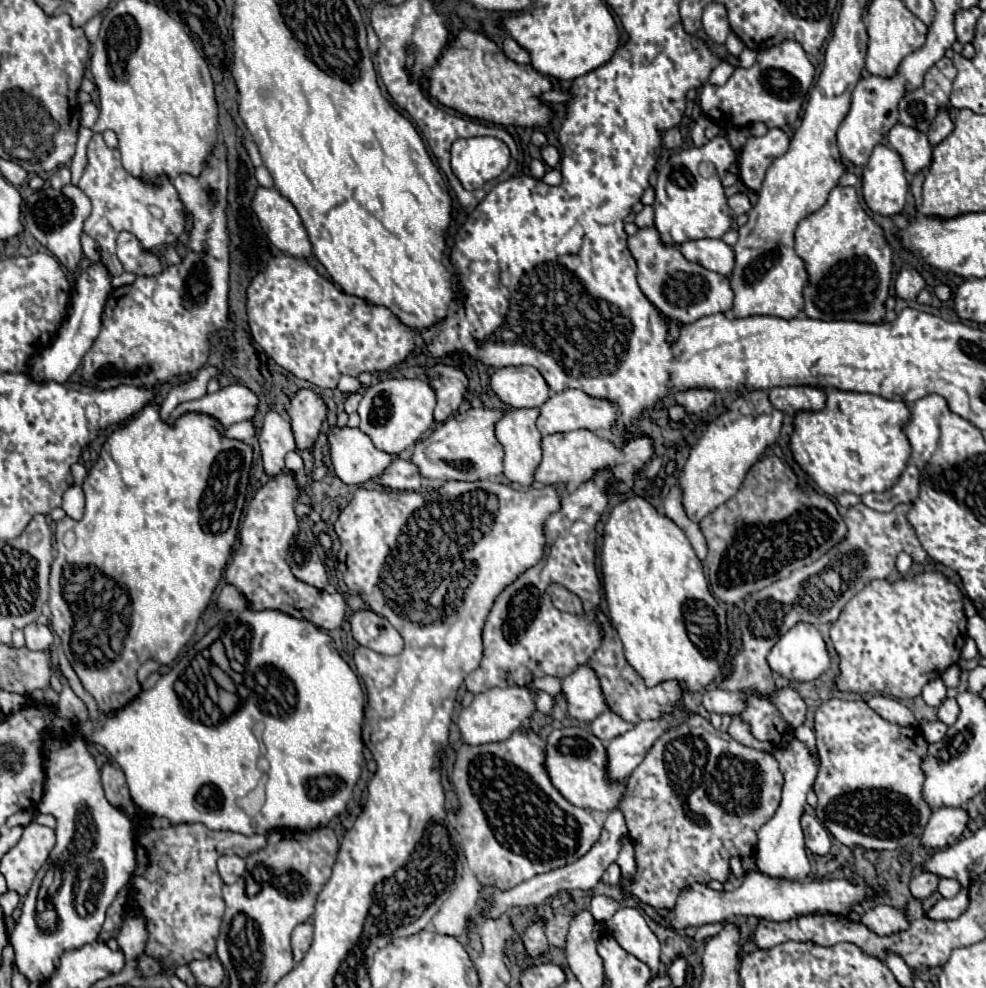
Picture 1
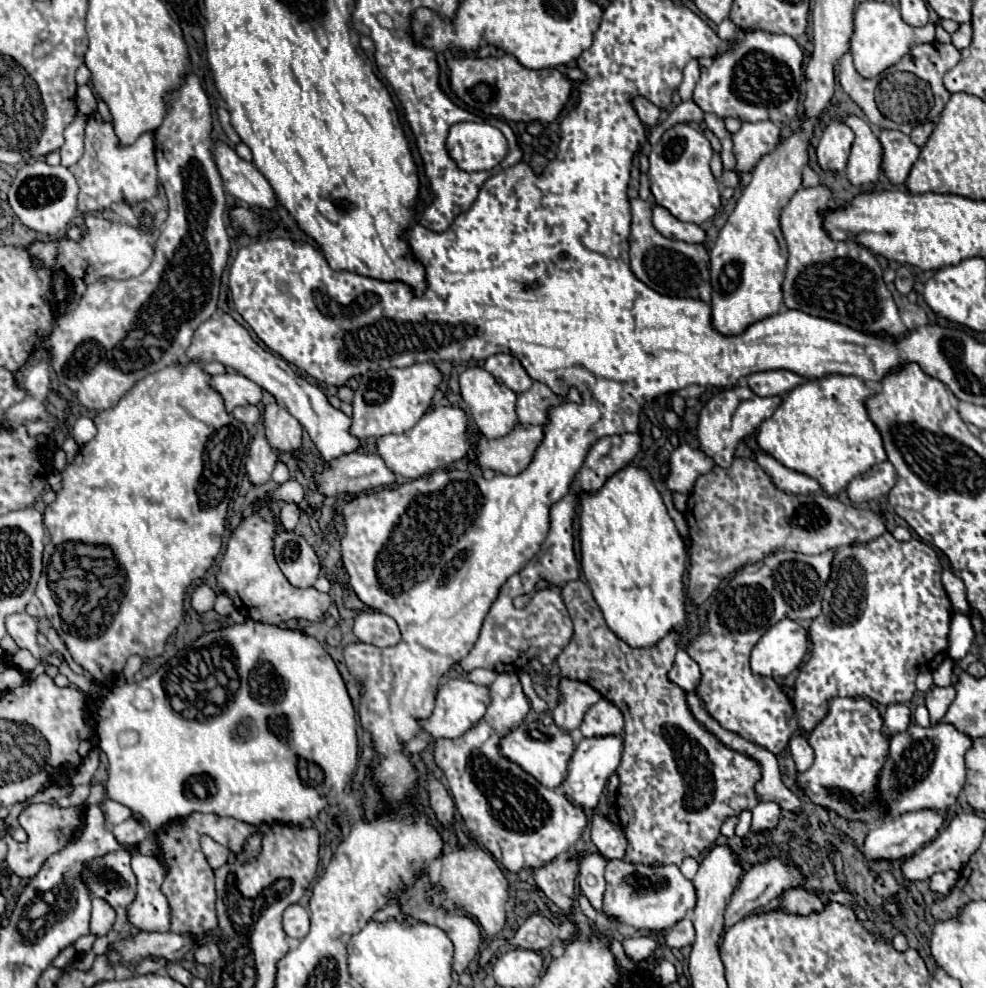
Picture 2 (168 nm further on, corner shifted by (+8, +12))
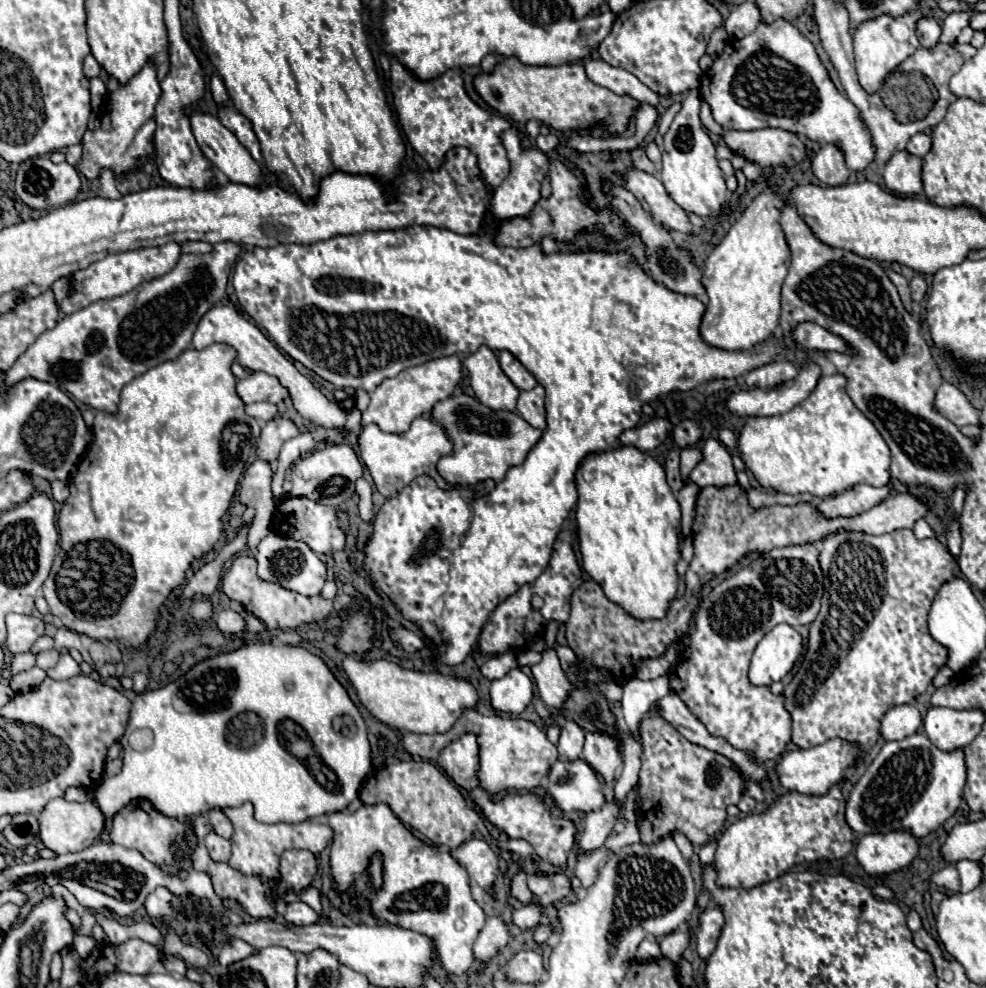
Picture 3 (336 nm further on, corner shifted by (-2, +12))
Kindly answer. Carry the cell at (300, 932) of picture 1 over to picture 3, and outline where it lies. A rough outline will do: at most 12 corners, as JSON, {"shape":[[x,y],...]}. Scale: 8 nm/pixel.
{"shape":[[286,903],[284,919],[292,925],[312,925],[318,913],[306,903]]}

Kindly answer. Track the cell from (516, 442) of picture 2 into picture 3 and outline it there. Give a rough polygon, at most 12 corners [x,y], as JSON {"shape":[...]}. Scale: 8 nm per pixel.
{"shape":[[466,393],[432,407],[450,485],[502,481],[542,435]]}

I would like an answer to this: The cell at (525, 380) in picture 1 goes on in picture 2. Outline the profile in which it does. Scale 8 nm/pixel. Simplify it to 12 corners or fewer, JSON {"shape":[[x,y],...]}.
{"shape":[[508,353],[488,357],[484,369],[514,393],[534,383],[522,363]]}

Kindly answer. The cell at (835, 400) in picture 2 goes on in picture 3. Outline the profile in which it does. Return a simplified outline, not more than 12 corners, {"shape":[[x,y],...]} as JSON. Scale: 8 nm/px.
{"shape":[[820,377],[748,417],[738,451],[764,489],[832,497],[890,483],[890,449]]}

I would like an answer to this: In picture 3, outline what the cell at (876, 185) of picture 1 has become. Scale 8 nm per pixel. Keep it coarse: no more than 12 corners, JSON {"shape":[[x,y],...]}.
{"shape":[[790,21],[728,39],[700,95],[724,129],[778,127],[874,159],[858,109]]}

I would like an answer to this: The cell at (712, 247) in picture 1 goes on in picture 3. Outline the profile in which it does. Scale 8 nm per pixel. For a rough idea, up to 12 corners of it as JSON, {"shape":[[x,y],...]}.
{"shape":[[630,167],[624,187],[656,223],[692,233],[658,177]]}

